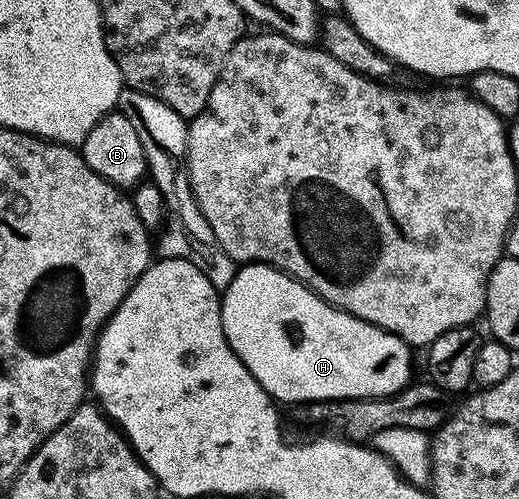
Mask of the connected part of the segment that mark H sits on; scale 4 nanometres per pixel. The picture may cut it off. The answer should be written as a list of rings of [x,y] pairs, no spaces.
[[[249,263],[238,268],[239,272],[231,279],[231,284],[224,290],[221,295],[223,305],[223,332],[229,341],[229,345],[237,353],[237,357],[242,361],[252,377],[257,380],[262,387],[271,394],[271,398],[283,403],[321,403],[333,399],[381,399],[388,395],[396,393],[412,382],[411,375],[411,355],[412,348],[408,347],[402,339],[399,339],[393,333],[382,331],[380,327],[374,327],[372,323],[361,321],[349,313],[339,310],[337,307],[326,303],[323,298],[314,291],[310,291],[304,283],[297,282],[291,275],[284,271],[279,271],[275,267],[268,267],[266,263]]]

